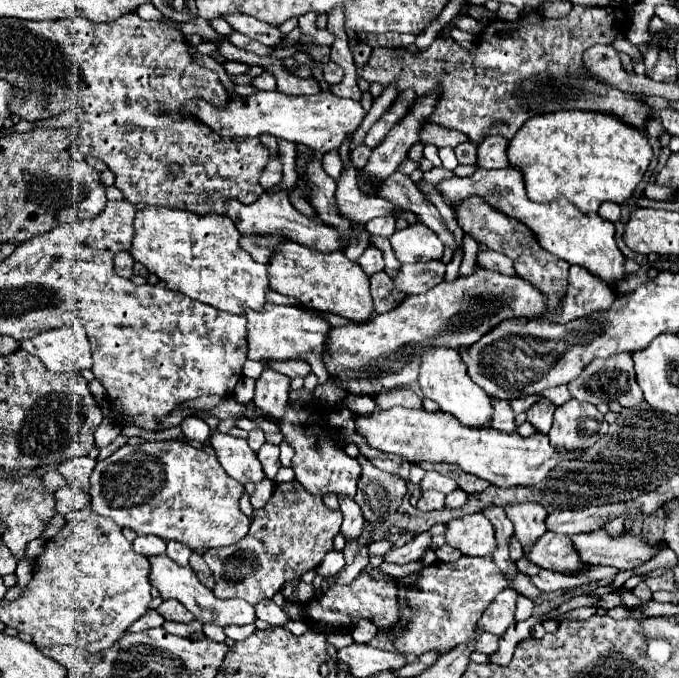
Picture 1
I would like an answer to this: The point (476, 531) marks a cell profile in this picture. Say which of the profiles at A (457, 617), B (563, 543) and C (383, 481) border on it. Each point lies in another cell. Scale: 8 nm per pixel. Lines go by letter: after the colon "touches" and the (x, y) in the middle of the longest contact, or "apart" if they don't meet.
A: touches (476, 556)
B: apart
C: apart

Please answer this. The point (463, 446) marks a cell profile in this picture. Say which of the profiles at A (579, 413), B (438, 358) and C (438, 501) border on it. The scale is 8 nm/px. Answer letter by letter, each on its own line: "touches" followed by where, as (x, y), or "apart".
A: touches (560, 447)
B: touches (460, 421)
C: apart

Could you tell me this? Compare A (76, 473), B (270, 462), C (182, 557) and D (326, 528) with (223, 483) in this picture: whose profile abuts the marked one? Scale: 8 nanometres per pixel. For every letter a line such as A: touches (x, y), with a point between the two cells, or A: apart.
A: touches (90, 477)
B: apart
C: touches (181, 542)
D: touches (231, 544)

